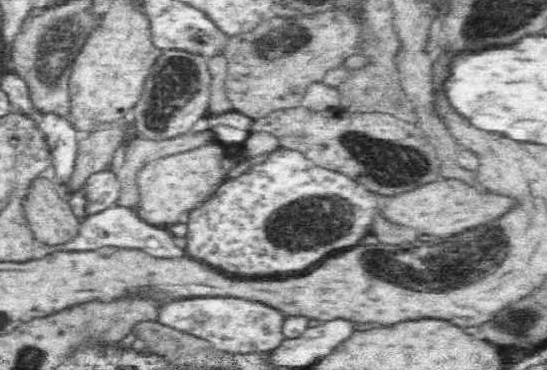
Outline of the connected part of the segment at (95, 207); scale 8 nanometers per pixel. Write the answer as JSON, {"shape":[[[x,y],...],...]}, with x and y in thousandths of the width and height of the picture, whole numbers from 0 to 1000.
{"shape":[[[197,457],[172,468],[152,500],[155,581],[176,581],[190,565],[210,554],[219,532],[219,492],[212,481],[210,459]]]}

